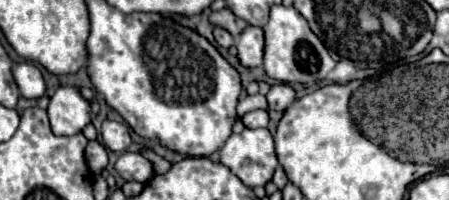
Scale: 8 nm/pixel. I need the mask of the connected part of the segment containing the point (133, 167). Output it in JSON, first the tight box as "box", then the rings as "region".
{"box":[116,152,154,184],"region":[[[138,152],[122,154],[116,162],[116,170],[120,172],[120,176],[124,180],[136,180],[142,184],[146,184],[150,178],[154,178],[154,164]]]}

